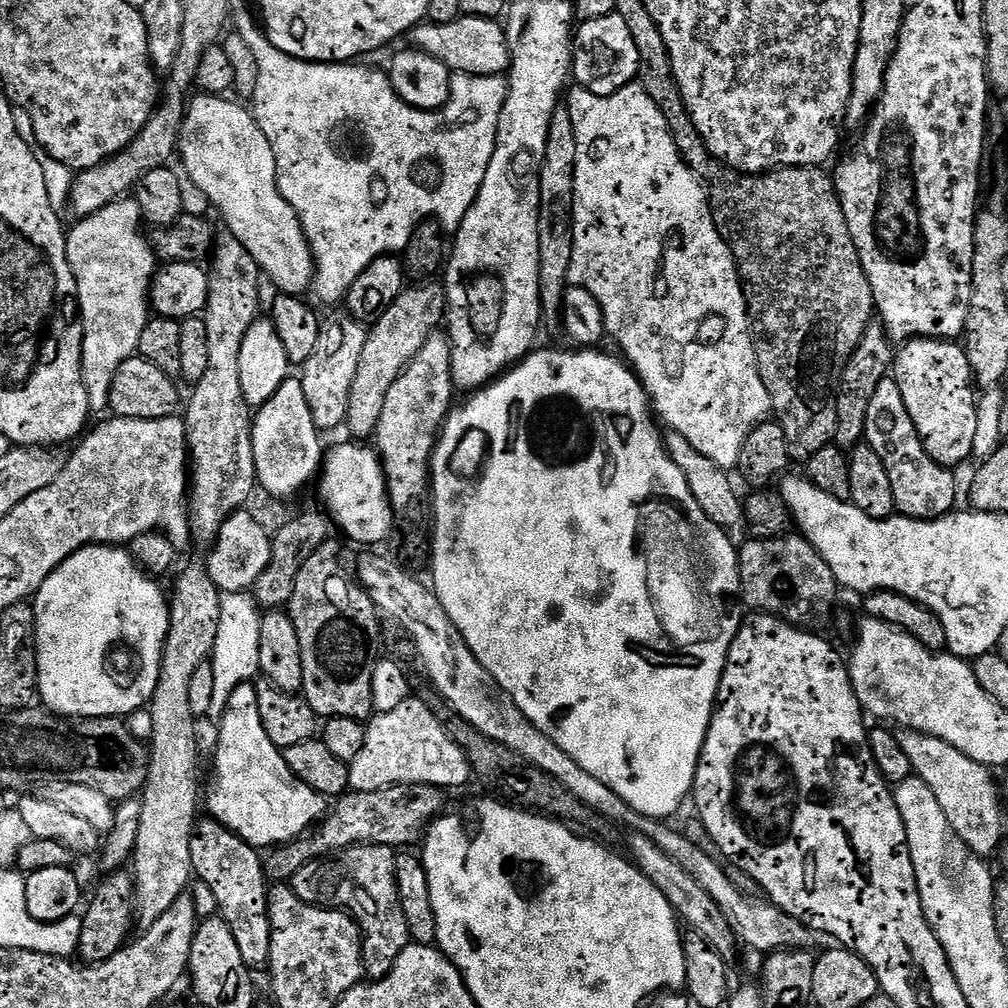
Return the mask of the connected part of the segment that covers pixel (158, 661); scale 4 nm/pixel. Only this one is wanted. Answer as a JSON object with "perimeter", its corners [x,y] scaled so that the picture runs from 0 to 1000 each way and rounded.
{"perimeter":[[[92,540],[81,546],[77,546],[65,558],[62,558],[42,577],[42,581],[36,586],[34,592],[34,602],[36,605],[36,660],[38,661],[38,673],[36,681],[39,693],[43,701],[49,706],[56,707],[57,710],[66,710],[68,712],[97,712],[98,710],[114,710],[116,712],[126,712],[133,704],[144,701],[150,695],[153,685],[157,681],[157,669],[161,661],[161,649],[163,648],[163,638],[167,632],[167,622],[169,621],[168,592],[154,579],[156,577],[150,570],[145,569],[143,563],[137,561],[130,548],[119,542],[108,542],[105,540]]]}

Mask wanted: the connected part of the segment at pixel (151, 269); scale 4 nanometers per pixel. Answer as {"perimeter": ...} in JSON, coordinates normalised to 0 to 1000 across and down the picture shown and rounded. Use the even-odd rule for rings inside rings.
{"perimeter":[[[120,196],[114,198],[109,204],[105,204],[101,208],[97,208],[93,212],[84,214],[74,219],[75,223],[70,223],[67,235],[67,259],[69,260],[69,268],[73,268],[73,280],[75,281],[75,300],[77,303],[77,319],[83,325],[83,334],[81,335],[81,375],[85,379],[85,391],[89,395],[89,406],[97,407],[97,405],[106,406],[107,396],[109,395],[110,380],[113,379],[117,365],[121,363],[126,356],[136,352],[139,336],[141,335],[141,327],[147,322],[149,316],[149,291],[151,288],[151,275],[157,269],[157,259],[155,251],[151,248],[148,235],[143,234],[143,230],[139,227],[141,223],[141,215],[139,212],[139,204],[134,196]]]}

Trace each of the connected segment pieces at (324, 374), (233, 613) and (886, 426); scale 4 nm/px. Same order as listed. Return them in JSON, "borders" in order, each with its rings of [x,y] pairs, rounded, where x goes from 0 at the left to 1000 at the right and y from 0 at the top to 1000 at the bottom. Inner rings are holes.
{"borders":[[[[338,312],[322,316],[317,323],[315,331],[315,343],[312,343],[312,351],[300,363],[302,370],[297,370],[296,375],[300,379],[300,387],[304,390],[304,400],[308,402],[308,415],[312,415],[312,423],[318,430],[325,431],[328,425],[333,425],[345,416],[345,404],[347,403],[347,383],[351,383],[351,371],[355,371],[355,355],[359,355],[359,343],[363,343],[365,325],[352,317],[349,313]]],[[[249,586],[223,587],[218,593],[216,609],[216,633],[210,642],[208,658],[212,665],[212,696],[209,709],[221,710],[228,696],[228,688],[236,685],[236,681],[253,676],[258,667],[256,641],[258,640],[258,613],[260,605]]],[[[887,375],[871,379],[871,388],[867,390],[867,395],[863,395],[863,407],[859,407],[857,437],[867,446],[867,450],[875,454],[875,462],[879,462],[883,486],[887,486],[887,498],[892,511],[902,512],[905,516],[930,516],[933,512],[941,511],[949,503],[945,465],[927,458],[927,454],[919,450],[919,442],[903,415],[903,407],[899,407],[899,399],[895,399],[895,387],[891,387],[891,379]]]]}

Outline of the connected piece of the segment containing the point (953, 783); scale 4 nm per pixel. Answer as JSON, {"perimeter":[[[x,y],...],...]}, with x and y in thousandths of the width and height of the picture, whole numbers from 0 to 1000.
{"perimeter":[[[894,722],[888,727],[891,740],[903,753],[906,767],[926,785],[948,829],[970,850],[987,848],[995,836],[996,806],[983,765],[926,729]]]}

